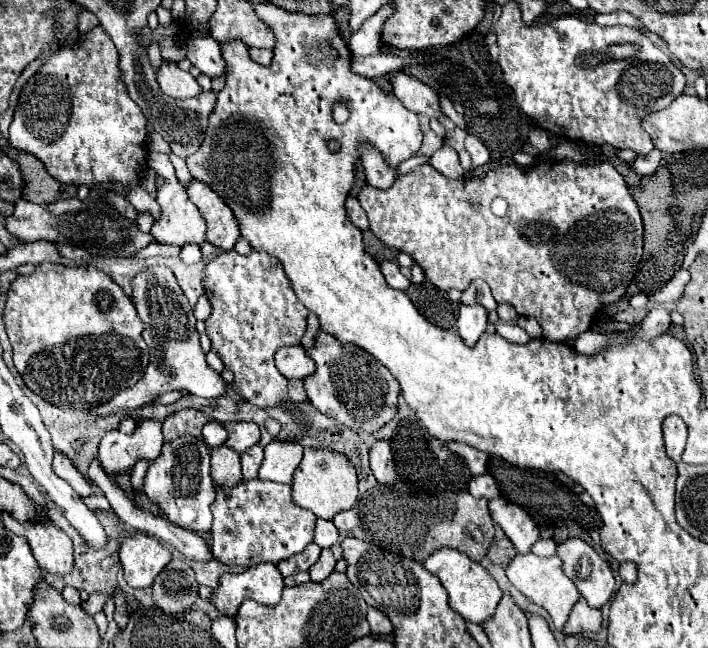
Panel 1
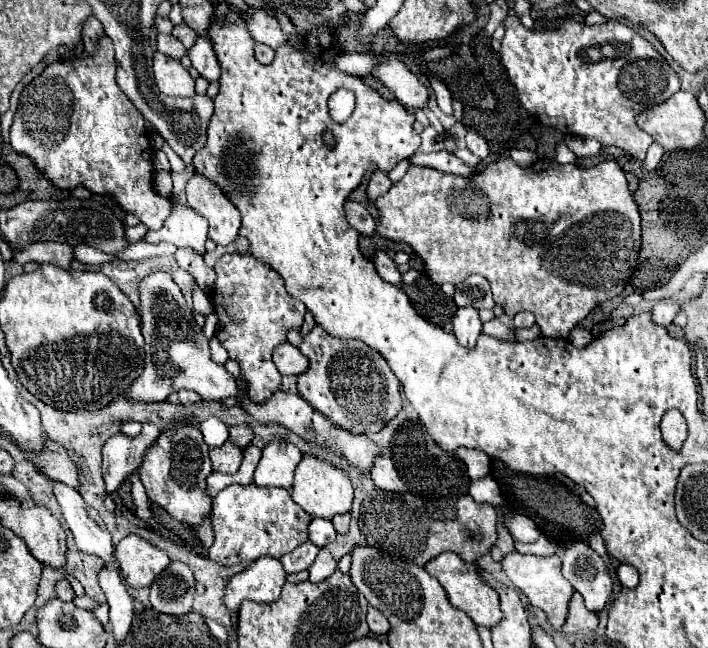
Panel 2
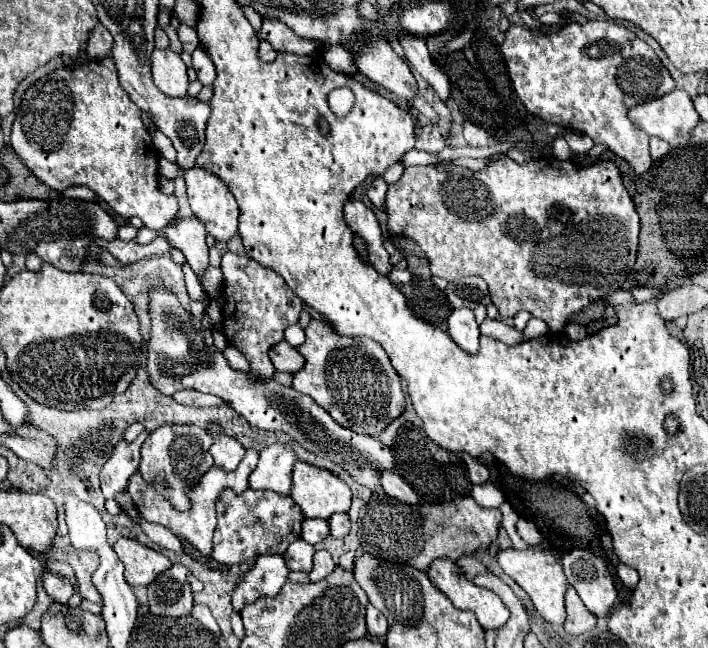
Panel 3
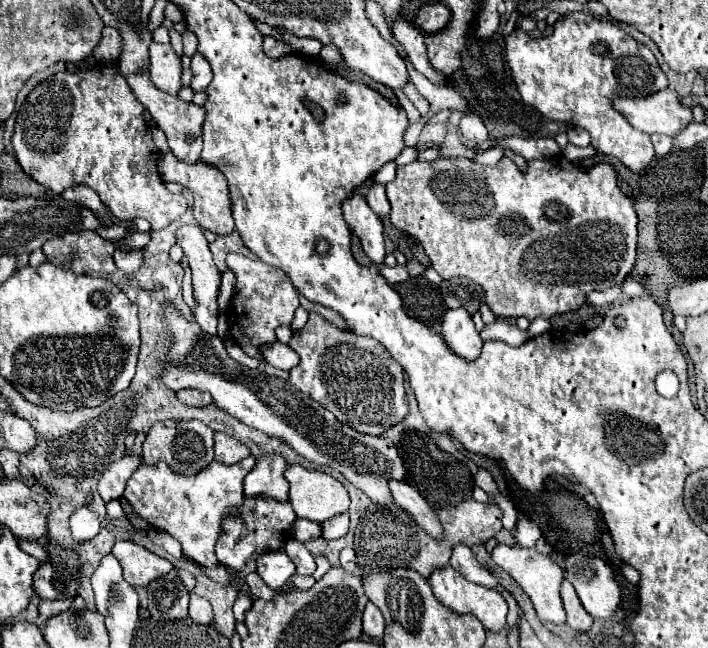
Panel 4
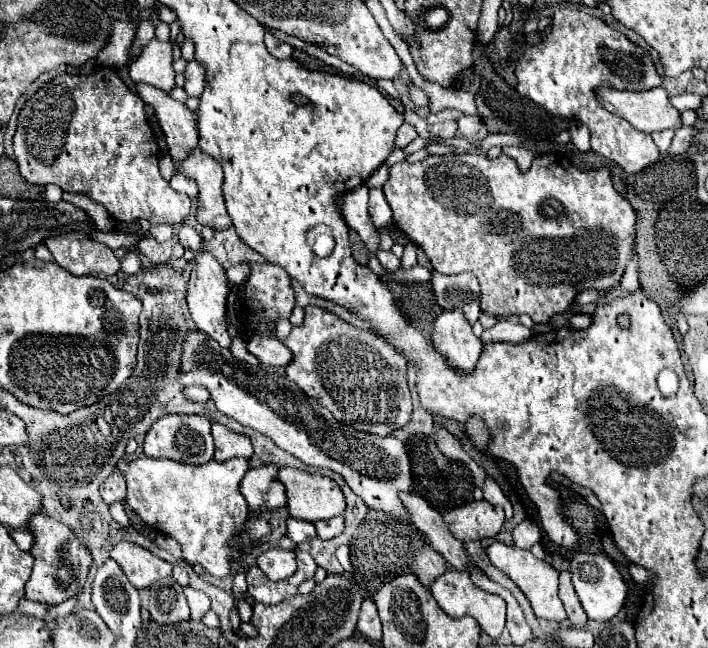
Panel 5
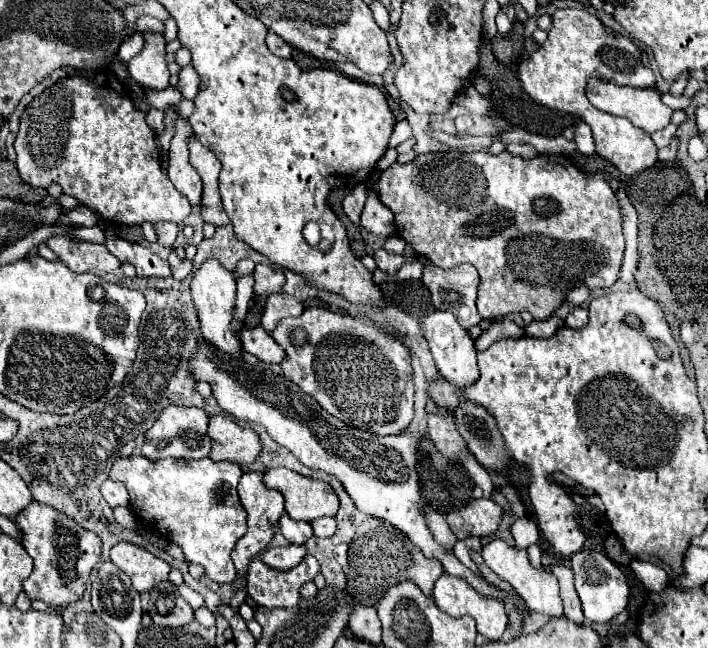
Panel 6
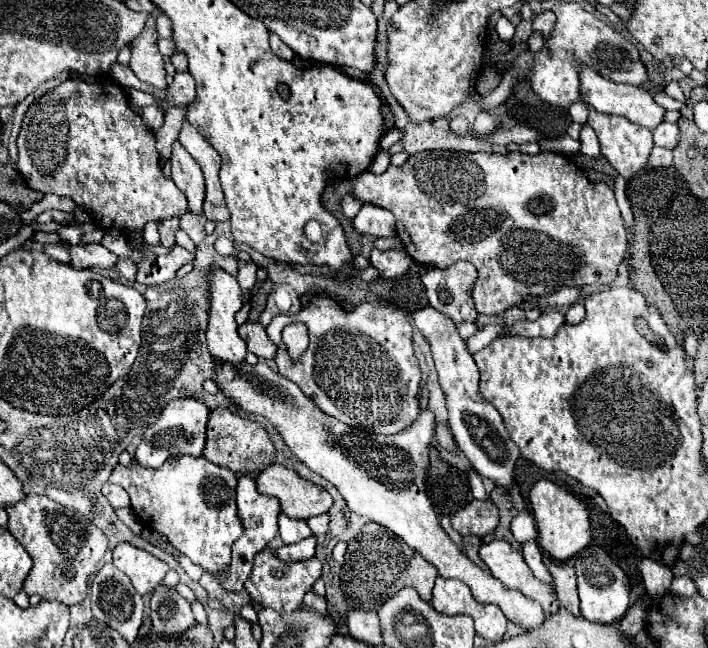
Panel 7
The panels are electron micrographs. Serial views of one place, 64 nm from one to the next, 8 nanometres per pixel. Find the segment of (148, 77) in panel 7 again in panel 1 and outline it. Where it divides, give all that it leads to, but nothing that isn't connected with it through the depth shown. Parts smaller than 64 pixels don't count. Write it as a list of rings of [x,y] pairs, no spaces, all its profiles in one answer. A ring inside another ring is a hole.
[[[162,60],[158,68],[158,84],[160,90],[170,98],[194,98],[202,92],[202,88],[190,72],[180,70],[176,62],[168,60]]]

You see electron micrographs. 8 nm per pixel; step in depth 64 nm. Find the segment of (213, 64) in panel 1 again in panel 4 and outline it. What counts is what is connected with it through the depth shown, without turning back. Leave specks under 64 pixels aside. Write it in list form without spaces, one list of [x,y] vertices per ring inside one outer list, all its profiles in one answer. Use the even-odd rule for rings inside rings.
[[[196,54],[196,56],[192,58],[192,66],[190,66],[190,70],[192,70],[192,82],[190,82],[190,88],[192,88],[194,92],[206,90],[206,86],[208,86],[210,80],[212,80],[212,70],[210,70],[210,64],[206,62],[206,58],[200,56],[200,54]]]

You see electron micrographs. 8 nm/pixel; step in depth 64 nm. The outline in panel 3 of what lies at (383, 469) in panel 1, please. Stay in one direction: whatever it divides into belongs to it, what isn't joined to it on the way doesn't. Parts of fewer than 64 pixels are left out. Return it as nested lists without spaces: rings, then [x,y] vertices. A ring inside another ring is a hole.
[[[382,472],[380,482],[382,482],[382,488],[388,496],[392,496],[392,498],[404,502],[404,504],[410,504],[410,506],[420,504],[418,494],[396,472]]]

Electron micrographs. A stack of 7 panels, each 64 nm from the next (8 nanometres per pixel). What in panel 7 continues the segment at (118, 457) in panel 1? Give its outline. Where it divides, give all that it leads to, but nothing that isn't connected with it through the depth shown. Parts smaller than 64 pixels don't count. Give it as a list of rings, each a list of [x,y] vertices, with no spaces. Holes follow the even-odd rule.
[[[106,482],[104,488],[102,488],[102,494],[104,494],[106,500],[112,504],[114,510],[118,510],[118,508],[128,508],[128,506],[130,506],[128,494],[124,492],[124,488],[120,488],[120,486],[116,486],[116,484]]]

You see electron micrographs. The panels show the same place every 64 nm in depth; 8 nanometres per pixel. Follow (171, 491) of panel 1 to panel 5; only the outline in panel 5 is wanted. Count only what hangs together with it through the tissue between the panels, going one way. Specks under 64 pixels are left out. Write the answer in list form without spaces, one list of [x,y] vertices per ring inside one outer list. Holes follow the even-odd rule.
[[[164,416],[152,424],[144,440],[144,454],[150,458],[170,458],[184,464],[204,464],[214,456],[210,420],[206,416]]]

